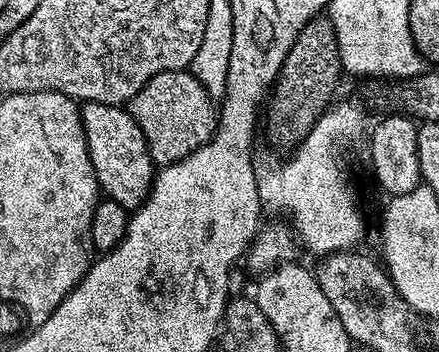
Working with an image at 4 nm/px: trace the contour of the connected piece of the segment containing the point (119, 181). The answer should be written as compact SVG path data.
M85 102L82 103L81 113L89 160L93 160L93 172L99 181L100 191L124 210L138 210L151 191L157 167L152 161L145 136L133 120L130 109L100 102Z

